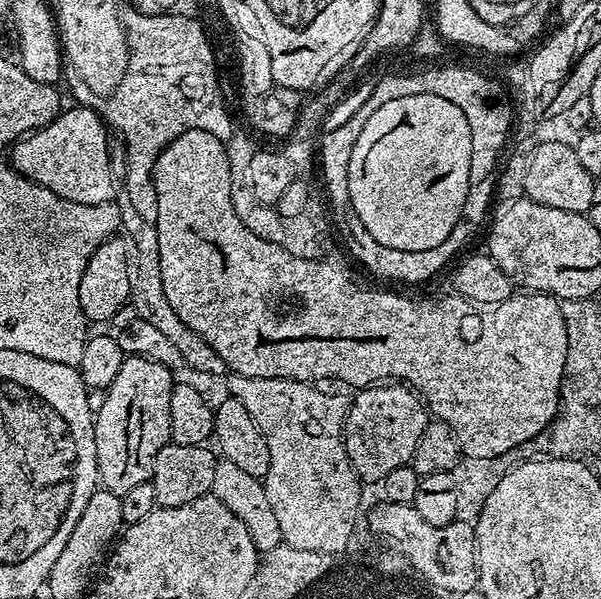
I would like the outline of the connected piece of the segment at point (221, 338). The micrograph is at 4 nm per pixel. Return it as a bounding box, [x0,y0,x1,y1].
[155,131,565,459]

